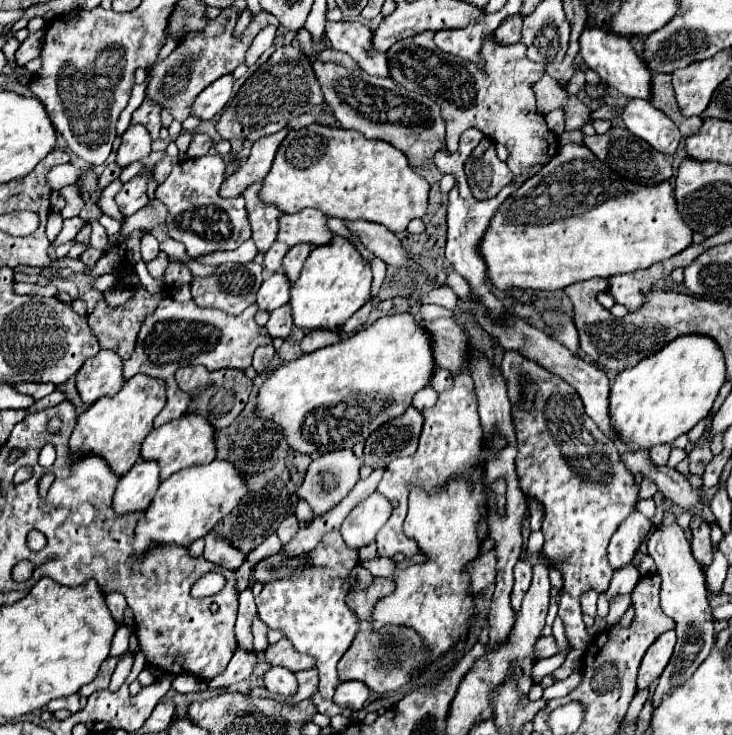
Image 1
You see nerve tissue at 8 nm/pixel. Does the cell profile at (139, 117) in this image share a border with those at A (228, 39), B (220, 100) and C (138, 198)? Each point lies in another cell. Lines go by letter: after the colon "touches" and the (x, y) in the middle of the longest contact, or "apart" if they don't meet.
A: touches (153, 103)
B: apart
C: apart

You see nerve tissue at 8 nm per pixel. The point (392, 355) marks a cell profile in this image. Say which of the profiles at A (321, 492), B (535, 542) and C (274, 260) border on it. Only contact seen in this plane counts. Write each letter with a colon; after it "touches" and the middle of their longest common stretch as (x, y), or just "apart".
A: touches (338, 449)
B: apart
C: apart

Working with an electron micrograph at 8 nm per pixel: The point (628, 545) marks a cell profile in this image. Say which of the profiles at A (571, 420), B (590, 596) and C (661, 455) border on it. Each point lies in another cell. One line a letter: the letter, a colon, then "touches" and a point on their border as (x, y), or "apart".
A: touches (610, 540)
B: apart
C: apart

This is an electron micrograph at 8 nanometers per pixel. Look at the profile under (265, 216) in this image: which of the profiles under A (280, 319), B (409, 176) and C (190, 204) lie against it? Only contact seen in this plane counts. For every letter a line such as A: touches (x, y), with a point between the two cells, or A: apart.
A: apart
B: touches (266, 202)
C: touches (247, 216)

